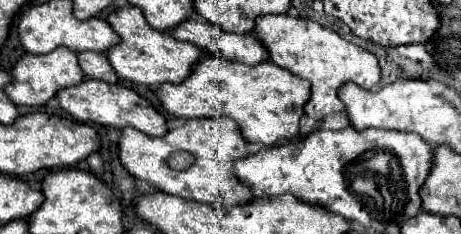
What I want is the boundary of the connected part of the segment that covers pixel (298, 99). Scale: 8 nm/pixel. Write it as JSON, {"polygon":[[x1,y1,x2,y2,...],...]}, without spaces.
{"polygon":[[221,57,201,59,193,73,179,85,165,83,159,87,157,97,161,105,175,117,199,119,199,117,231,117,241,127,247,143,253,145,277,145,299,135,299,121,305,113,311,87,307,81,281,69,279,65,265,61,255,67,227,61]]}

